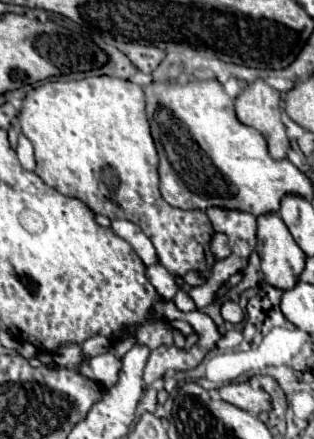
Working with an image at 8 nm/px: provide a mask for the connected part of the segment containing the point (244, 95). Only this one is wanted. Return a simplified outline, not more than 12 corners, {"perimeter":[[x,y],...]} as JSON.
{"perimeter":[[254,81],[236,97],[240,123],[258,129],[274,159],[290,141],[280,119],[280,93]]}

